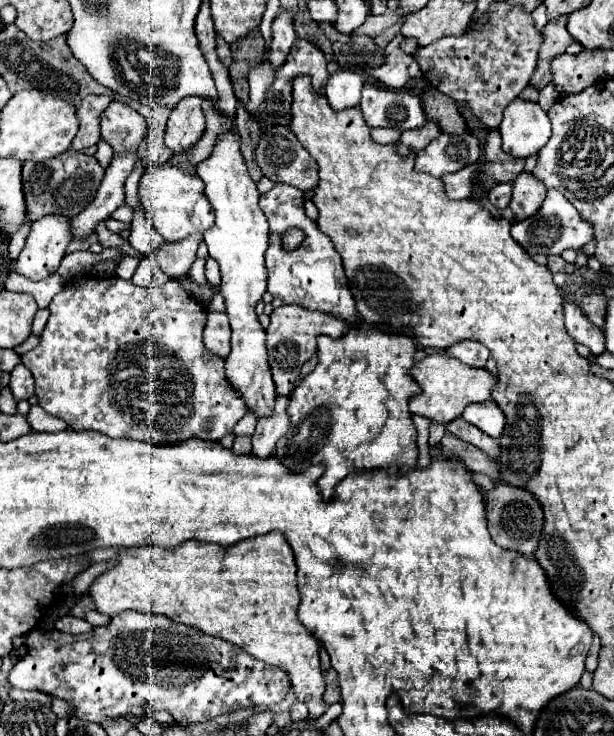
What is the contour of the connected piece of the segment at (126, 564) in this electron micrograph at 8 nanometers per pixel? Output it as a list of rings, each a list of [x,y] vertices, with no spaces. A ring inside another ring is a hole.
[[[281,532],[255,536],[231,548],[199,544],[197,540],[187,540],[179,548],[121,548],[117,562],[113,570],[99,576],[89,588],[101,614],[115,616],[125,610],[161,614],[223,638],[253,658],[285,670],[297,700],[309,708],[307,720],[323,716],[327,710],[323,702],[327,684],[319,668],[319,642],[297,618],[301,602],[297,566]]]

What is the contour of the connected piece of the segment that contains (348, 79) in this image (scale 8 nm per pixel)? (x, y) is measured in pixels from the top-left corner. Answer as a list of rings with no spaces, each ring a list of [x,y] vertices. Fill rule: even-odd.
[[[339,70],[333,76],[329,76],[325,84],[325,98],[335,112],[355,108],[361,100],[361,88],[363,78],[357,72]]]

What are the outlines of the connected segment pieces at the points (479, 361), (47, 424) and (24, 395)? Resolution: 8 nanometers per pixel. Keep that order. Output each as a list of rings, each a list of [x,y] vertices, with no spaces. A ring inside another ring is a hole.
[[[463,340],[459,344],[453,344],[451,348],[445,350],[449,356],[473,366],[473,368],[485,368],[485,362],[487,358],[491,356],[491,352],[479,344],[479,342],[473,342],[473,340]]]
[[[31,406],[31,412],[27,414],[27,420],[29,420],[29,424],[35,432],[59,432],[59,430],[67,430],[67,426],[69,426],[61,418],[55,418],[55,416],[47,414],[41,406]]]
[[[19,364],[19,366],[11,372],[9,388],[11,388],[15,400],[29,400],[29,398],[33,396],[33,390],[35,390],[33,376],[31,376],[31,372],[29,372],[23,364]]]

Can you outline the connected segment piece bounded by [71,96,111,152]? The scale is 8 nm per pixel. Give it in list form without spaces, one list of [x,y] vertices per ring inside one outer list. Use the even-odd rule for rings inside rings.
[[[87,96],[81,100],[77,116],[79,116],[79,132],[73,138],[73,150],[85,150],[99,142],[99,116],[109,106],[109,96]]]

